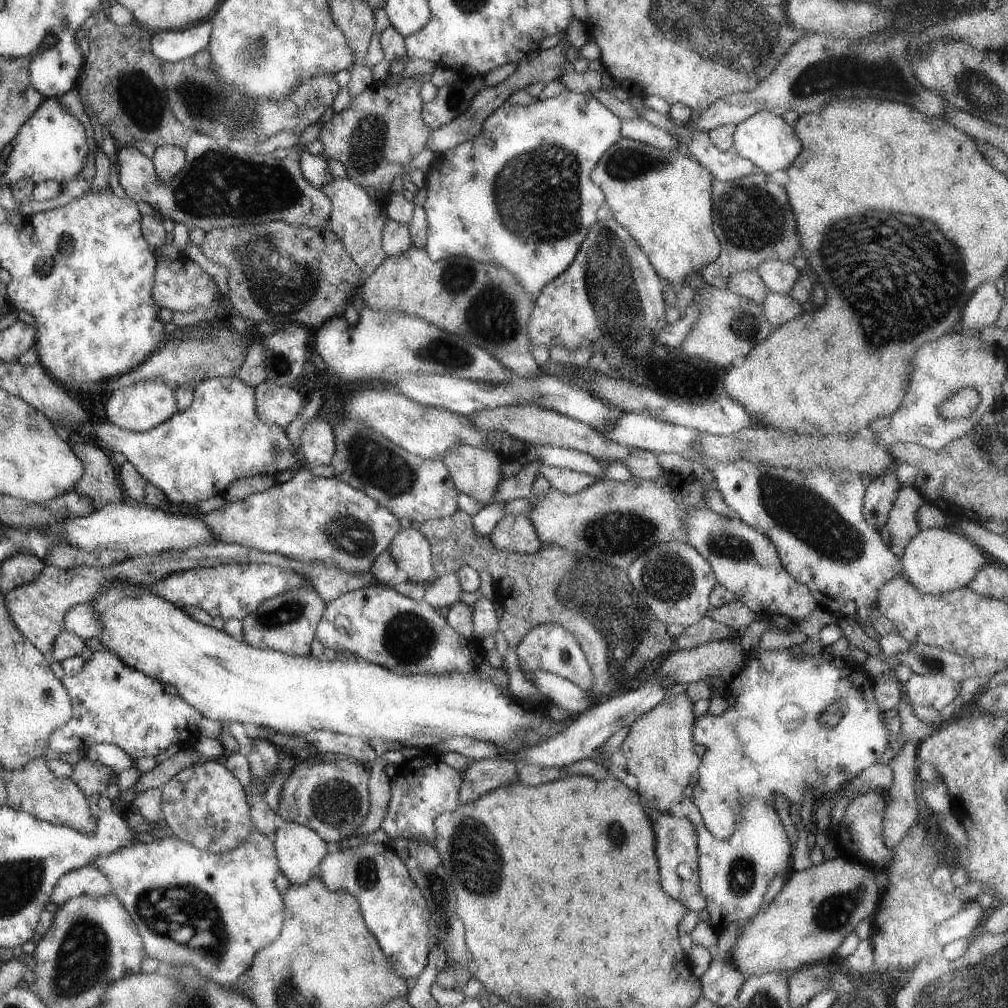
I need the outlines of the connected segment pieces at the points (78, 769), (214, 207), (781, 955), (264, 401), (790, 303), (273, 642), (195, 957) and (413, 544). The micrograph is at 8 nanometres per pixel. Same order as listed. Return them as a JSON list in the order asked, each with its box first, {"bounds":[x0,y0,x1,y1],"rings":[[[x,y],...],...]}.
[{"bounds":[68,756,114,797],"rings":[[[84,756],[72,766],[71,774],[68,776],[86,797],[91,794],[105,794],[109,783],[109,778],[114,773],[109,767],[87,760]]]},{"bounds":[116,118,331,233],"rings":[[[324,118],[307,126],[297,138],[297,144],[288,148],[285,158],[281,158],[281,160],[273,158],[269,154],[245,154],[244,152],[241,154],[240,148],[227,145],[223,148],[211,135],[197,132],[197,130],[189,130],[184,146],[183,166],[169,182],[157,182],[151,159],[144,156],[137,145],[125,145],[117,152],[116,173],[119,186],[131,200],[147,202],[163,220],[169,218],[174,223],[181,222],[186,228],[201,229],[205,233],[228,226],[242,227],[250,224],[267,224],[271,221],[327,230],[331,208],[329,199],[319,190],[319,187],[314,187],[303,178],[299,166],[299,154],[305,150],[304,147],[309,142],[313,142],[318,137],[319,130],[324,125],[323,121]]]},{"bounds":[731,856,880,977],"rings":[[[843,856],[821,860],[819,864],[811,864],[802,871],[791,870],[775,900],[741,926],[743,930],[737,934],[733,944],[731,966],[749,977],[767,972],[790,973],[803,965],[824,963],[835,953],[845,936],[853,932],[857,923],[874,911],[880,894],[875,874],[877,871],[873,868]]]},{"bounds":[253,380,300,428],"rings":[[[267,380],[253,387],[255,416],[261,422],[285,428],[291,424],[300,410],[299,394],[287,386],[277,386]]]},{"bounds":[758,291,802,329],"rings":[[[771,291],[767,292],[767,296],[758,305],[771,329],[797,318],[802,313],[800,303],[795,302],[793,298]]]},{"bounds":[242,587,325,656],"rings":[[[313,587],[296,588],[278,594],[259,606],[251,614],[242,618],[242,641],[249,646],[271,649],[287,654],[287,656],[307,656],[310,654],[311,642],[315,636],[315,629],[323,616],[325,603]]]},{"bounds":[90,831,282,986],"rings":[[[257,831],[249,834],[245,838],[245,842],[241,842],[237,848],[225,850],[224,853],[209,854],[208,852],[201,852],[201,850],[195,850],[189,843],[170,835],[166,838],[160,838],[158,842],[136,842],[131,844],[131,846],[124,846],[119,850],[115,850],[113,854],[107,854],[107,856],[101,854],[99,858],[93,858],[93,862],[90,865],[93,868],[97,868],[101,874],[105,874],[105,878],[109,880],[111,893],[113,893],[113,896],[121,903],[121,906],[125,908],[127,914],[131,917],[137,934],[141,938],[143,952],[149,958],[155,958],[160,964],[167,966],[192,966],[197,970],[199,976],[209,978],[215,984],[220,984],[221,986],[233,984],[249,968],[253,955],[257,950],[271,944],[277,938],[282,927],[282,900],[274,883],[278,871],[275,851],[271,837],[266,837]]]},{"bounds":[388,527,433,585],"rings":[[[410,527],[399,529],[388,546],[397,570],[415,584],[426,585],[433,576],[430,546],[419,531]]]}]

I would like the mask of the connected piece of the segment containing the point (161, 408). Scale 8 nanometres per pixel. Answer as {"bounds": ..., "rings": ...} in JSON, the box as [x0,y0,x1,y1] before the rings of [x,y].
{"bounds":[103,380,178,432],"rings":[[[139,380],[129,386],[117,388],[103,400],[105,420],[119,430],[129,432],[143,432],[155,428],[178,411],[175,406],[175,390],[173,386],[165,386],[165,382],[157,380]]]}

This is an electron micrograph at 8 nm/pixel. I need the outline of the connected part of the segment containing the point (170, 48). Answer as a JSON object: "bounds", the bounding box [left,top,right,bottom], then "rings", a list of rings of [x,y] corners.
{"bounds":[149,19,211,62],"rings":[[[208,19],[197,22],[181,30],[165,30],[152,33],[149,39],[149,52],[159,62],[177,62],[193,56],[203,49],[211,36]]]}

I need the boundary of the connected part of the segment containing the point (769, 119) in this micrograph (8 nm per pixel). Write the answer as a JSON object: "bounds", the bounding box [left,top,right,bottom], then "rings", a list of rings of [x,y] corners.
{"bounds":[731,110,802,175],"rings":[[[764,110],[754,112],[745,120],[738,122],[735,125],[731,140],[731,149],[735,151],[735,154],[752,162],[758,172],[766,175],[775,171],[783,171],[787,166],[792,165],[802,147],[791,126],[788,126],[776,114]]]}

